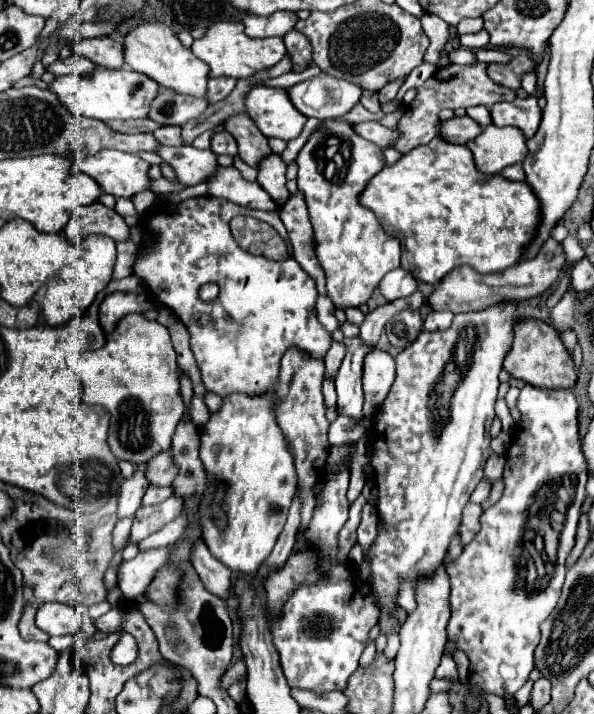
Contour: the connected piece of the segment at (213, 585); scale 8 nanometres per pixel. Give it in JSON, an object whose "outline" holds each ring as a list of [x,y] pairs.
{"outline":[[[198,540],[194,546],[192,546],[192,554],[190,554],[190,560],[192,560],[192,566],[194,570],[198,572],[202,584],[214,592],[216,596],[222,596],[226,598],[228,596],[228,588],[230,588],[230,570],[220,564],[208,550],[208,546]]]}

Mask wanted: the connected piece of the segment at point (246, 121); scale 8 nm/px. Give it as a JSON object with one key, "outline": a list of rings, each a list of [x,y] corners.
{"outline":[[[248,114],[232,116],[224,122],[224,126],[236,138],[238,156],[248,166],[258,168],[260,160],[264,160],[264,156],[272,154],[272,150],[268,146],[268,138],[264,134],[260,134],[260,130],[256,128],[256,124],[252,124],[252,118]]]}

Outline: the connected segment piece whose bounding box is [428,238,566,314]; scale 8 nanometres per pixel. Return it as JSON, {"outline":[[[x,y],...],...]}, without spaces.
{"outline":[[[548,238],[544,242],[544,248],[540,248],[540,256],[532,260],[522,260],[504,272],[480,274],[468,266],[452,270],[448,276],[444,276],[444,280],[440,280],[440,284],[436,284],[434,292],[428,298],[428,304],[432,306],[432,310],[450,310],[458,314],[458,312],[478,312],[480,308],[490,308],[492,304],[496,304],[496,300],[528,300],[538,294],[544,294],[558,280],[564,262],[566,256],[562,252],[562,246],[554,238]]]}

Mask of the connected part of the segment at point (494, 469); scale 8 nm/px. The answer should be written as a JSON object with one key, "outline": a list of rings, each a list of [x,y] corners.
{"outline":[[[492,454],[486,462],[486,468],[484,468],[484,476],[490,478],[492,482],[496,482],[500,476],[502,476],[502,468],[504,468],[504,456],[498,456],[498,454]]]}

